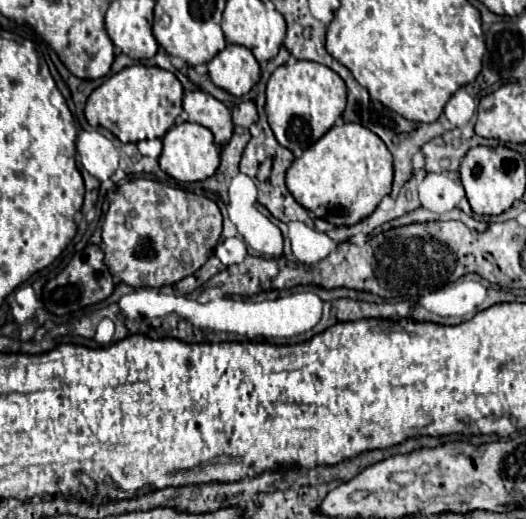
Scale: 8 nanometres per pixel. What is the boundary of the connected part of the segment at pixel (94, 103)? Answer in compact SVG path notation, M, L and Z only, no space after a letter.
M134 64L118 74L110 76L98 86L86 102L86 120L90 126L102 126L110 130L120 142L140 142L146 138L162 138L182 112L182 84L180 80L162 68Z

